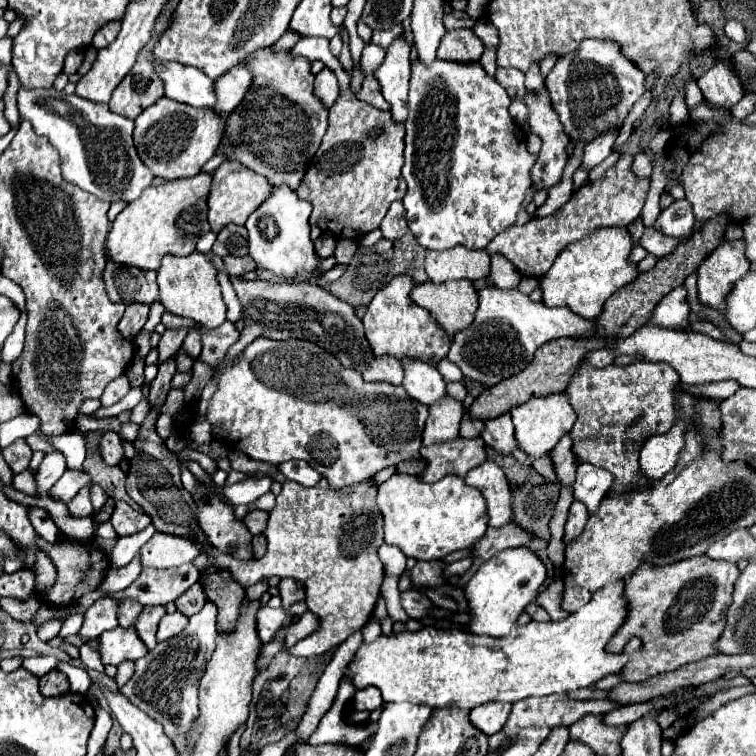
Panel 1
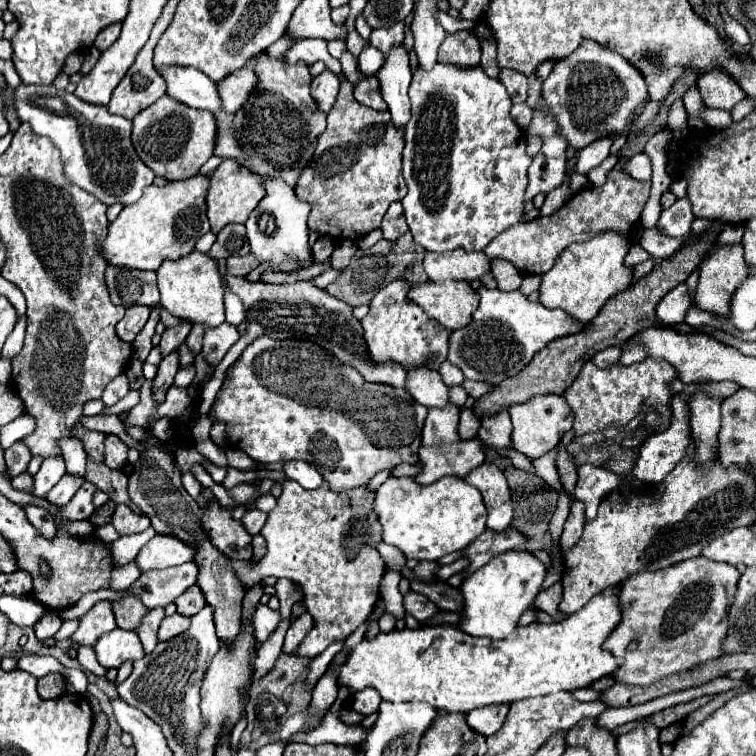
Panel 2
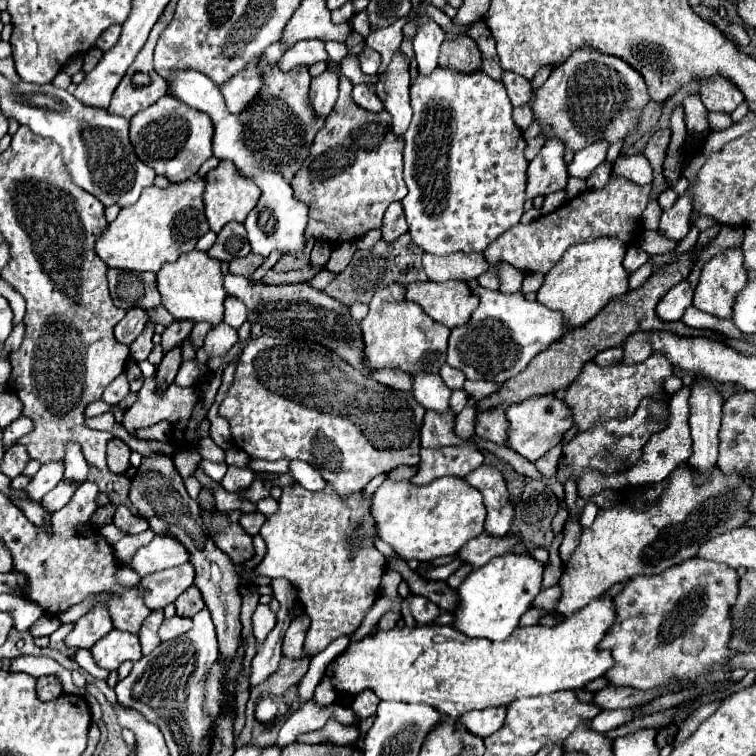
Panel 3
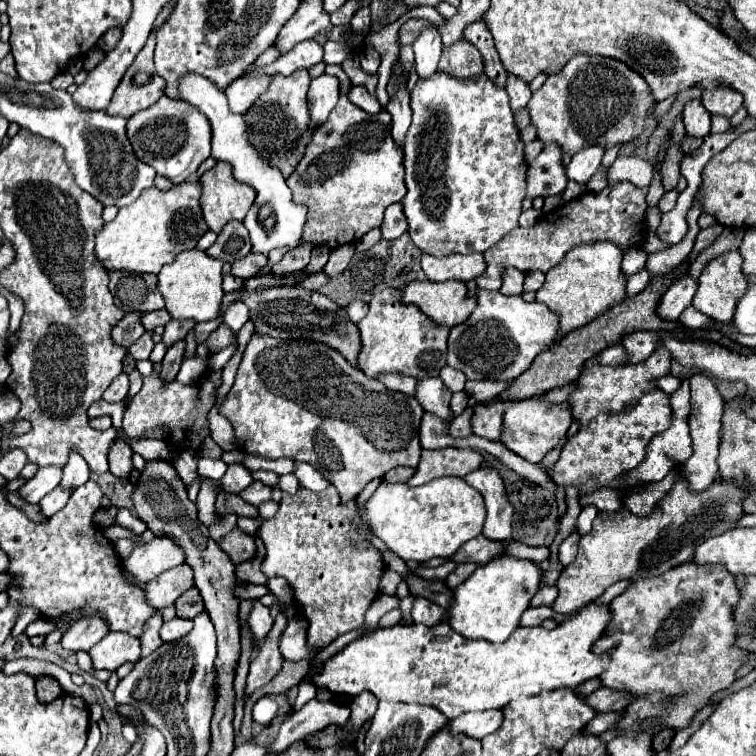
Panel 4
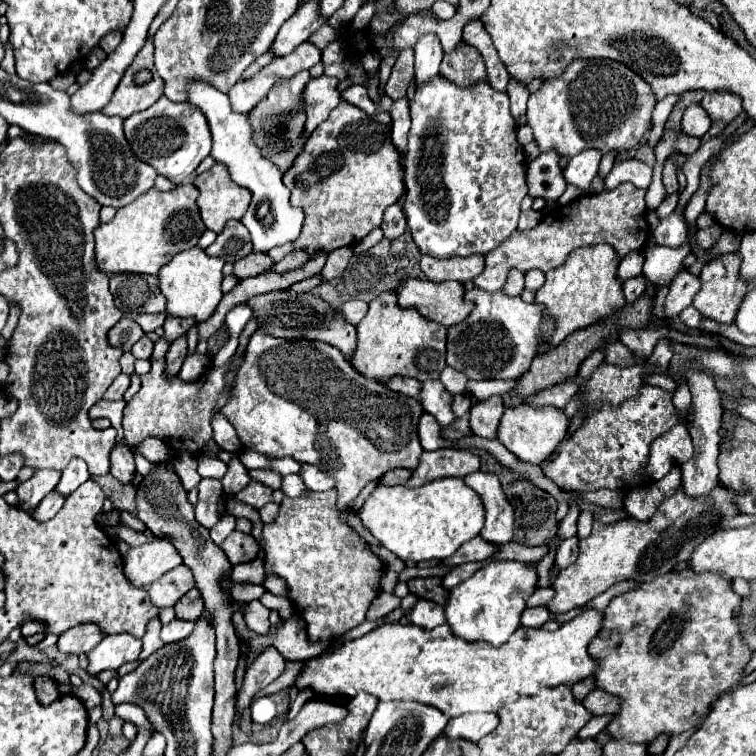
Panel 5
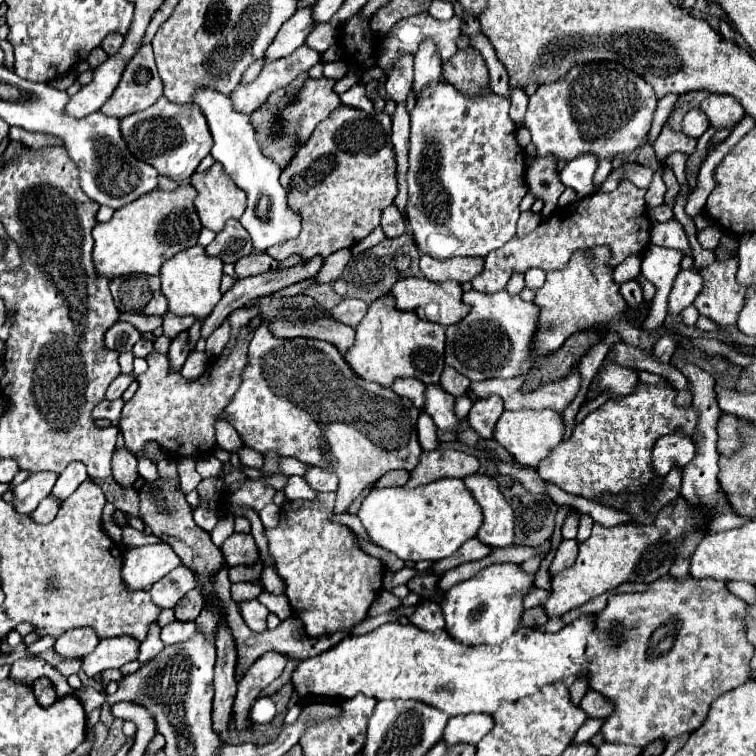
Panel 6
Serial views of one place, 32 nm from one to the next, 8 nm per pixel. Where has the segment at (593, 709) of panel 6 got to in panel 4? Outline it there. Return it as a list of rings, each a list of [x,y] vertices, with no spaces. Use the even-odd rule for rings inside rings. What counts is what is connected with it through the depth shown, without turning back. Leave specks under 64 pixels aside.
[[[600,688],[586,698],[586,704],[596,708],[596,712],[616,712],[624,710],[630,704],[630,694],[610,688]]]

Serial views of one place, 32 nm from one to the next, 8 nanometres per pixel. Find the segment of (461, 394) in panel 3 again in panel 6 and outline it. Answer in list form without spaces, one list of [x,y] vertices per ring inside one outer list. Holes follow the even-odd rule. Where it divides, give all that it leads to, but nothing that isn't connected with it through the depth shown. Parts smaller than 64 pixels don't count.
[[[458,396],[458,398],[456,398],[456,404],[454,404],[456,416],[458,416],[458,418],[466,418],[470,406],[472,406],[472,400],[470,400],[468,396]]]

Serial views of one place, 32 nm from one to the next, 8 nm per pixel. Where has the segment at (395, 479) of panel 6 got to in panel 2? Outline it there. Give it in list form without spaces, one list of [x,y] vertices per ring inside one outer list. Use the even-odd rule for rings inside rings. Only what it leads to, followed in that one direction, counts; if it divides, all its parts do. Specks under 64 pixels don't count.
[[[416,462],[416,464],[400,464],[392,470],[392,476],[416,476],[418,472],[422,470],[422,462]]]

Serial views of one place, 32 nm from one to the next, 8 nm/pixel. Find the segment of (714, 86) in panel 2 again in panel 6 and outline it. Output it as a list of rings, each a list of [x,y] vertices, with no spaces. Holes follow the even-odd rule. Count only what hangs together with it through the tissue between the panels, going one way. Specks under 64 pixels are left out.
[[[710,94],[702,100],[700,108],[706,112],[710,126],[714,128],[730,128],[744,116],[740,100],[730,94]]]

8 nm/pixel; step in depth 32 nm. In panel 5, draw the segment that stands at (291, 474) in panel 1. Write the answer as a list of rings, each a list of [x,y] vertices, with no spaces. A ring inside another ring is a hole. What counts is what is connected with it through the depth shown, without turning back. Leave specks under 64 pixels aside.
[[[300,464],[298,476],[302,478],[302,482],[306,484],[308,490],[324,492],[324,490],[328,490],[328,488],[334,488],[332,476],[324,474],[320,468],[316,468],[316,466],[312,466],[312,464]]]

